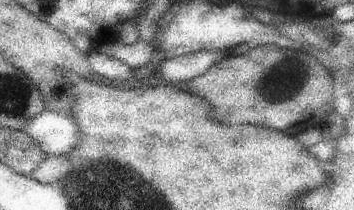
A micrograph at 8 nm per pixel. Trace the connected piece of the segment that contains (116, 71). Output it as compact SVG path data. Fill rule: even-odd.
M93 50L88 54L88 67L92 70L92 76L113 84L116 81L127 82L127 80L131 80L135 69L115 57L99 53L98 50Z

